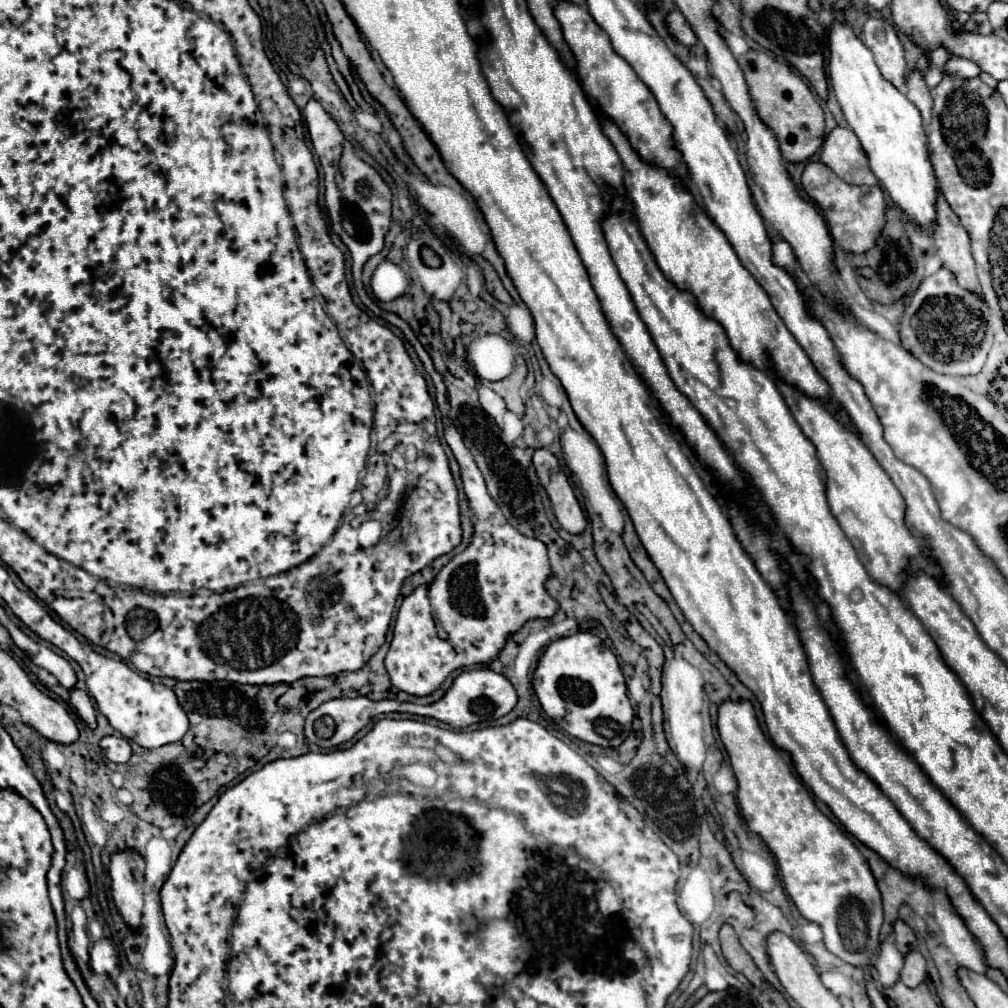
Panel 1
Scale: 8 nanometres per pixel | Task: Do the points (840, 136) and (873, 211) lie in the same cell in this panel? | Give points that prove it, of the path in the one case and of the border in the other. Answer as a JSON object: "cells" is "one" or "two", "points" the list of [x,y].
{"cells":"two","points":[[821,160],[835,172],[835,175],[838,175],[849,185],[879,185]]}

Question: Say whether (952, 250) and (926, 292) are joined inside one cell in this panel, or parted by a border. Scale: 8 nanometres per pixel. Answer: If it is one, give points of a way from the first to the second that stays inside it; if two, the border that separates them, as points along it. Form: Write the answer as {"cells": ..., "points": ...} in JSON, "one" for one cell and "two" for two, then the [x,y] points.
{"cells":"two","points":[[940,266],[948,269],[963,289],[966,289],[969,293],[978,294],[979,297]]}

